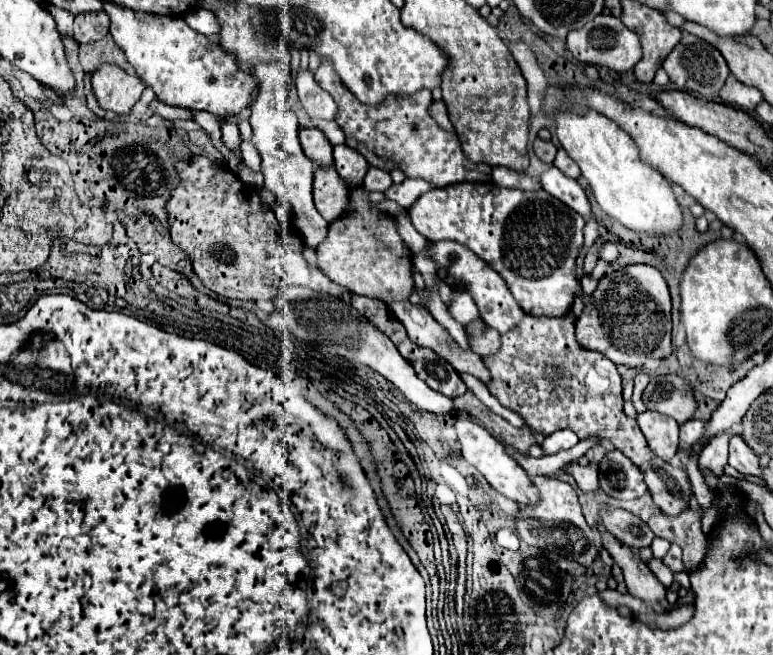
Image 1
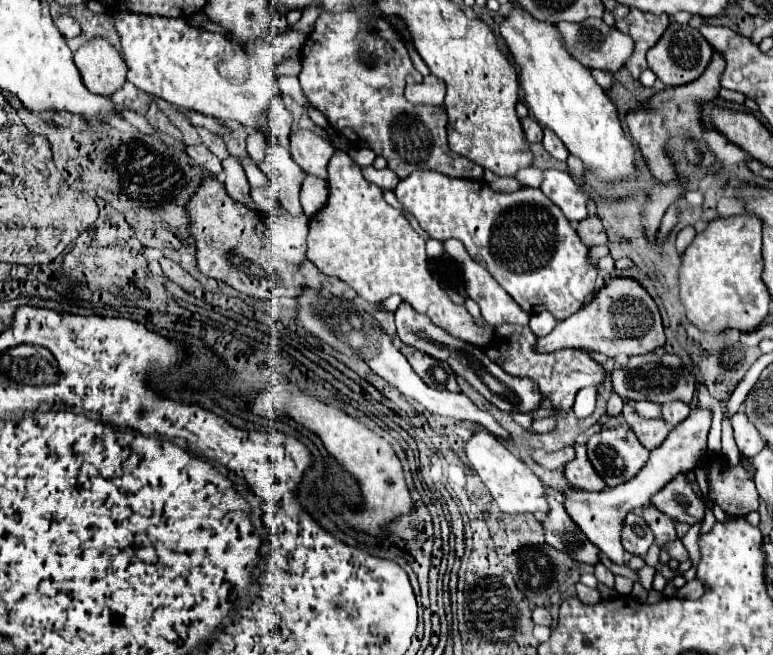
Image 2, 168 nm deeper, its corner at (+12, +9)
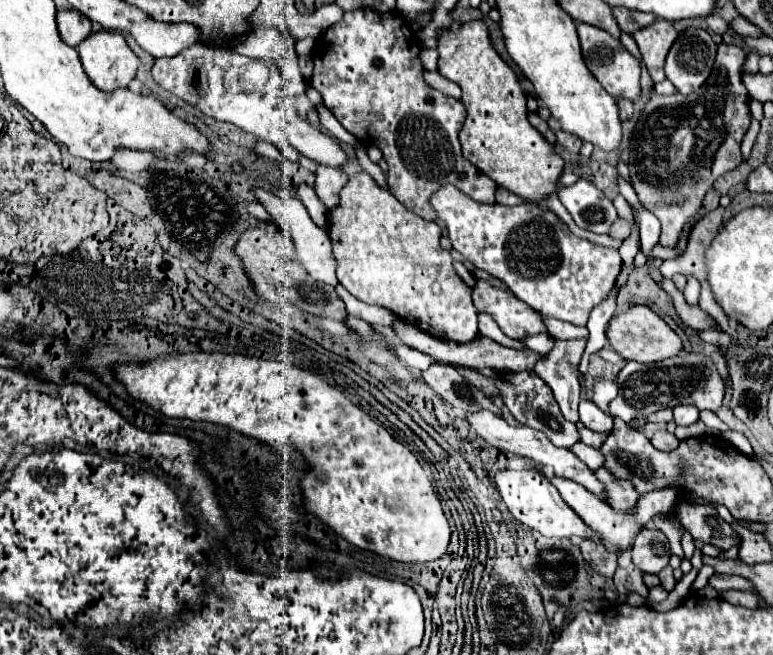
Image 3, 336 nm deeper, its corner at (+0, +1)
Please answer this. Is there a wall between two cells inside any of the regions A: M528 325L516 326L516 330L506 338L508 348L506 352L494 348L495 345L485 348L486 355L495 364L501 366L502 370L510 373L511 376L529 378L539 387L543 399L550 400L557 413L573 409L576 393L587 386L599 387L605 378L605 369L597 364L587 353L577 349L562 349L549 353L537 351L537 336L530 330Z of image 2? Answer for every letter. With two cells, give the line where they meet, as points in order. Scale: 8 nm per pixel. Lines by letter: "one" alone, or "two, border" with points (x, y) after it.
A: one

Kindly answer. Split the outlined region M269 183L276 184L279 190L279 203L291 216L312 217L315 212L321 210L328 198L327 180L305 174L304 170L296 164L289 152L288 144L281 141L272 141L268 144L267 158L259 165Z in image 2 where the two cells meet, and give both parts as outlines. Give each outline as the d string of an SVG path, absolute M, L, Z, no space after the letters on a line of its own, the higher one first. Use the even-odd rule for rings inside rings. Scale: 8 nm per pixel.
M272 141L268 144L267 158L259 165L269 183L279 190L279 203L291 216L303 216L299 200L303 180L307 176L296 164L289 152L288 144Z
M307 174L303 180L299 194L299 200L303 207L303 215L306 217L314 216L314 213L321 210L323 204L326 204L327 198L327 180Z

